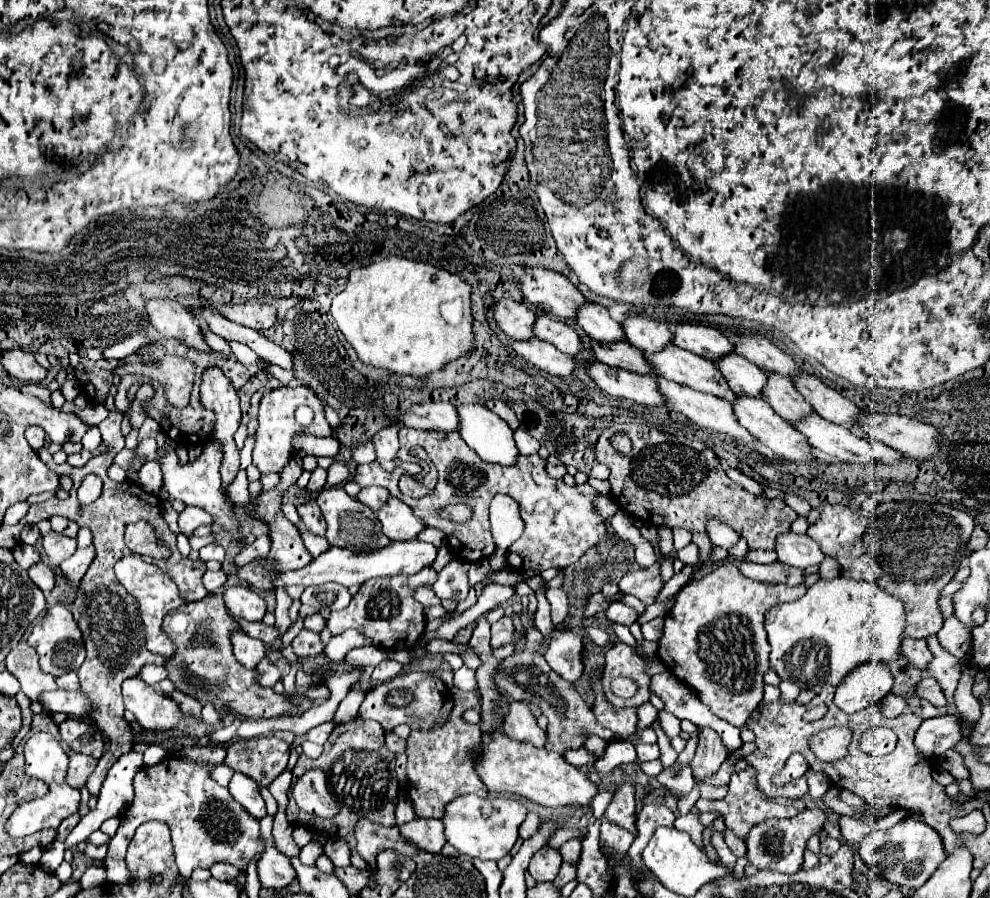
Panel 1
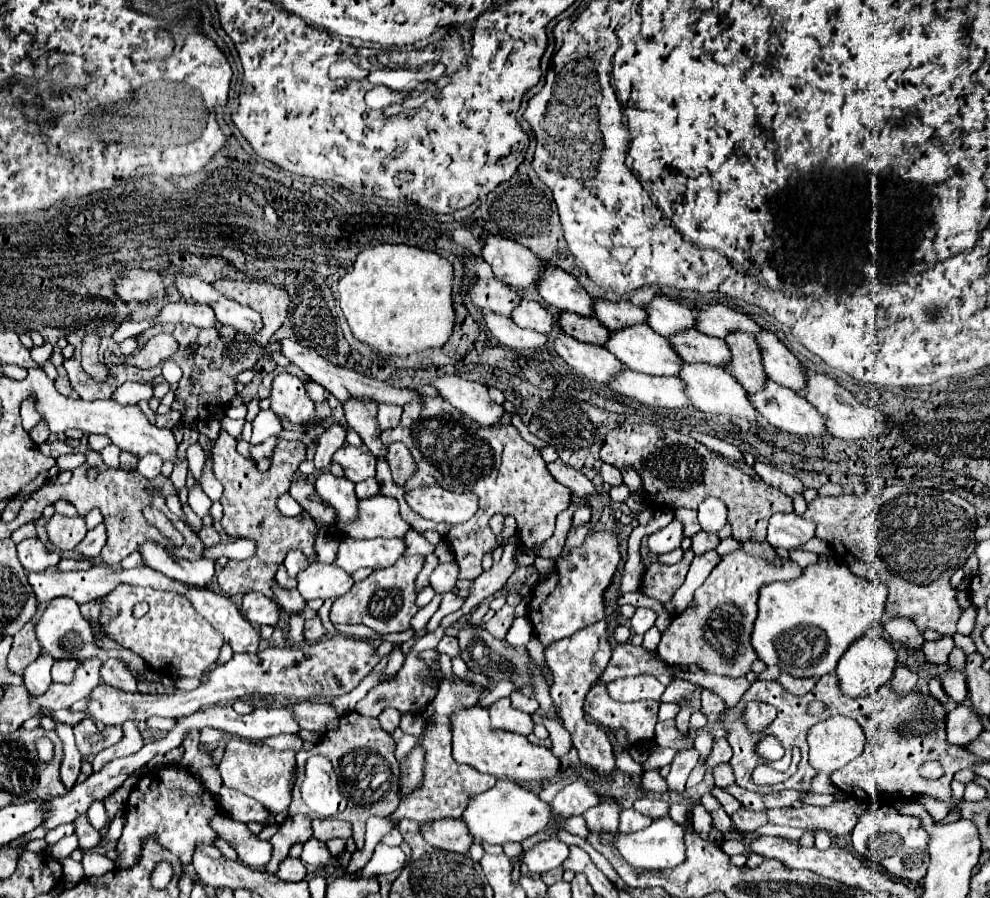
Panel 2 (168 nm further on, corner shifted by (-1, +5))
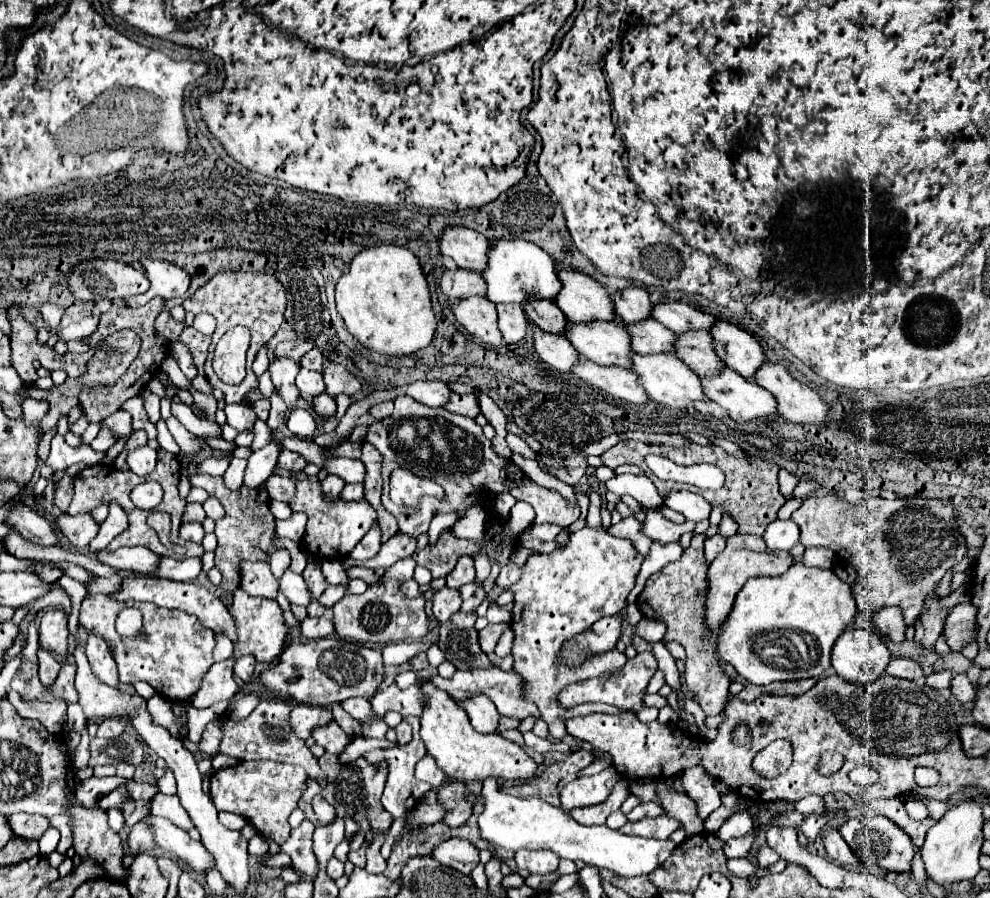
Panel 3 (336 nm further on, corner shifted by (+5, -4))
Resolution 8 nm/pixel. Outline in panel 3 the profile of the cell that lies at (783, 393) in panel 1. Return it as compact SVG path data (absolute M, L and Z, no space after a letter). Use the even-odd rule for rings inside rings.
M694 330L676 336L674 354L696 374L714 372L714 368L724 368L722 360L718 360L710 344L710 334L706 330Z

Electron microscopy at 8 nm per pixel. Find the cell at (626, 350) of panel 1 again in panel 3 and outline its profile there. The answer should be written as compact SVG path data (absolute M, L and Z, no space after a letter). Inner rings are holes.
M528 300L522 304L522 308L540 330L562 334L562 324L566 324L566 318L552 300Z

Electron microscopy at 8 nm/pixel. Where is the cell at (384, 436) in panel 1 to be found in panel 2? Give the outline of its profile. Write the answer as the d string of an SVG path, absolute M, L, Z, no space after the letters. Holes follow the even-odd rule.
M384 405L378 409L378 425L380 425L380 431L388 431L388 429L394 429L398 423L400 423L400 415L402 415L402 409L400 407L392 407L392 405Z

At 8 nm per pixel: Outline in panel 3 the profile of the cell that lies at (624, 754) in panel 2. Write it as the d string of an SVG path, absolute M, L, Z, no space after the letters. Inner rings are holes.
M584 526L582 530L570 534L570 544L562 548L562 552L554 550L550 554L528 556L522 566L520 580L508 586L514 596L510 622L514 632L513 668L519 676L526 676L526 680L534 684L534 700L542 704L544 722L556 742L566 736L566 726L560 718L566 708L558 708L558 704L550 708L550 696L554 696L562 684L570 684L570 680L608 676L626 664L626 656L614 648L598 656L590 656L580 666L568 666L560 660L562 644L586 632L596 620L618 614L624 608L626 596L636 584L642 562L644 556L634 548L632 540L616 538L604 526Z

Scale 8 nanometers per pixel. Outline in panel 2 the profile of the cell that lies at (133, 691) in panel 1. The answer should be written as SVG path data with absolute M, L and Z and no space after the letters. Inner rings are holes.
M108 659L106 663L102 663L100 673L102 673L104 683L118 687L122 691L128 691L128 693L138 693L138 683L136 683L134 675L130 671L126 671L126 667L118 659Z

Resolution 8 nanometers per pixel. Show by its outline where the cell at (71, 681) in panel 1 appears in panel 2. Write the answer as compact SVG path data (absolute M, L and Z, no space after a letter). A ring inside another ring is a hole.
M76 659L54 661L54 665L52 665L52 679L56 683L70 683L74 679L76 669L78 669L78 661Z

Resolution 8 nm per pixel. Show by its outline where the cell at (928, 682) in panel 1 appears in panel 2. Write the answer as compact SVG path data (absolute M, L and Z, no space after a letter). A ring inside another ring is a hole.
M950 669L950 671L942 677L942 689L946 691L946 695L948 695L952 701L962 703L962 701L968 697L968 689L966 689L966 675Z

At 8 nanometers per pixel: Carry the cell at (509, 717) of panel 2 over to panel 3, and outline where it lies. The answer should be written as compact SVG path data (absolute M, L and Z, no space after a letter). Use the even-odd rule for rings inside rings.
M478 694L478 696L472 696L468 700L462 702L462 708L466 710L468 718L470 718L470 724L482 732L482 734L490 734L490 732L496 732L496 726L498 726L498 710L494 708L494 704Z

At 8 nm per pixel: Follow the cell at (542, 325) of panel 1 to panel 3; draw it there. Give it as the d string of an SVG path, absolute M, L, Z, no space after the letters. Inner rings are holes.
M498 304L498 330L506 344L520 342L526 334L528 320L524 318L520 304Z

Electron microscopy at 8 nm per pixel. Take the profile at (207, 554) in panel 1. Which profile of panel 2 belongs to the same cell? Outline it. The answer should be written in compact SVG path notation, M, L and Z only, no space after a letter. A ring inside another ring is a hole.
M202 527L200 539L202 539L204 547L214 547L214 545L220 543L220 535L218 535L218 531L214 527Z

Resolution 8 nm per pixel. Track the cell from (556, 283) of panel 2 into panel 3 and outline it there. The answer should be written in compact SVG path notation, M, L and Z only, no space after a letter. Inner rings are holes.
M494 238L494 240L490 240L490 250L486 256L488 256L488 262L486 262L486 270L482 272L482 278L488 286L486 294L488 294L490 302L494 302L494 304L508 304L508 302L522 304L532 298L554 300L554 296L558 294L560 280L556 276L554 262L536 244L526 242L522 238L510 238L510 240Z

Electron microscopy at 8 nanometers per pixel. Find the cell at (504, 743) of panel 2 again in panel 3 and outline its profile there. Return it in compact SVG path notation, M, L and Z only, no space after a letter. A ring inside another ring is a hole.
M422 682L420 690L426 696L426 704L420 714L420 738L428 754L436 760L438 768L446 772L446 776L458 782L484 780L486 776L496 776L504 780L532 778L532 774L536 772L536 762L532 762L518 744L502 738L500 734L476 732L470 720L466 720L466 712L462 712L462 708L434 684Z

